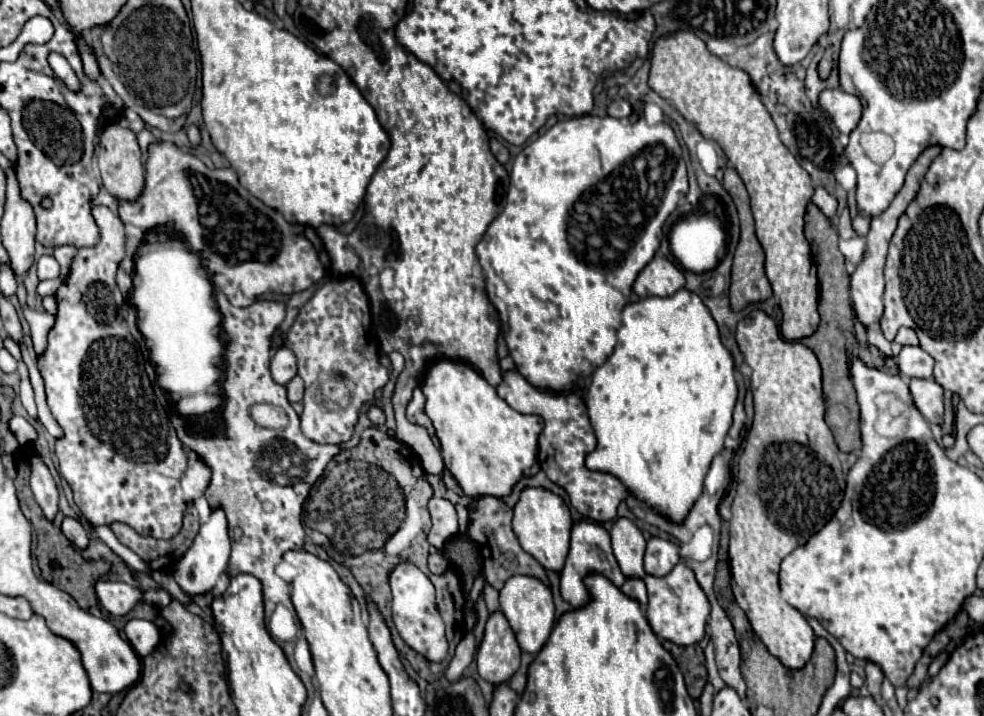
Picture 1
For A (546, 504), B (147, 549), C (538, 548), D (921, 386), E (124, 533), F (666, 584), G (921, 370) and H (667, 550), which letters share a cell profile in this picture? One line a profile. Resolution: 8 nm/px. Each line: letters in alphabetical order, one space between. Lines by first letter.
A C
B E
D
F
G
H

